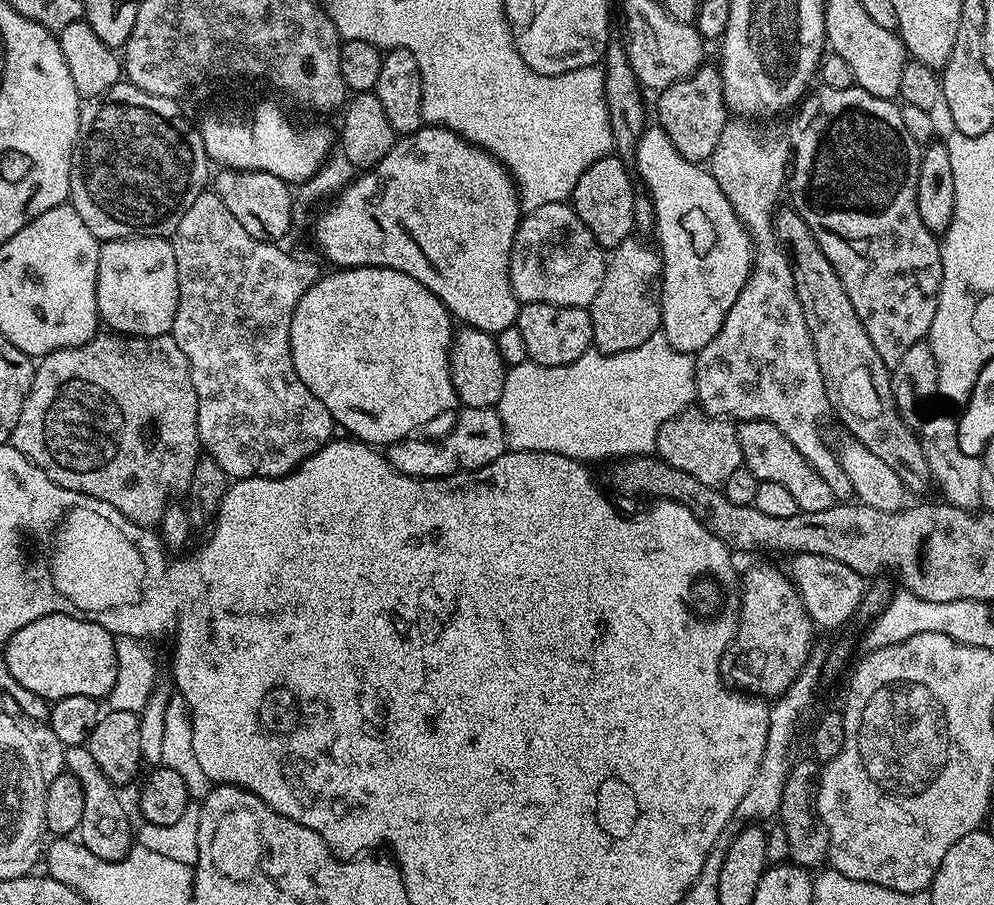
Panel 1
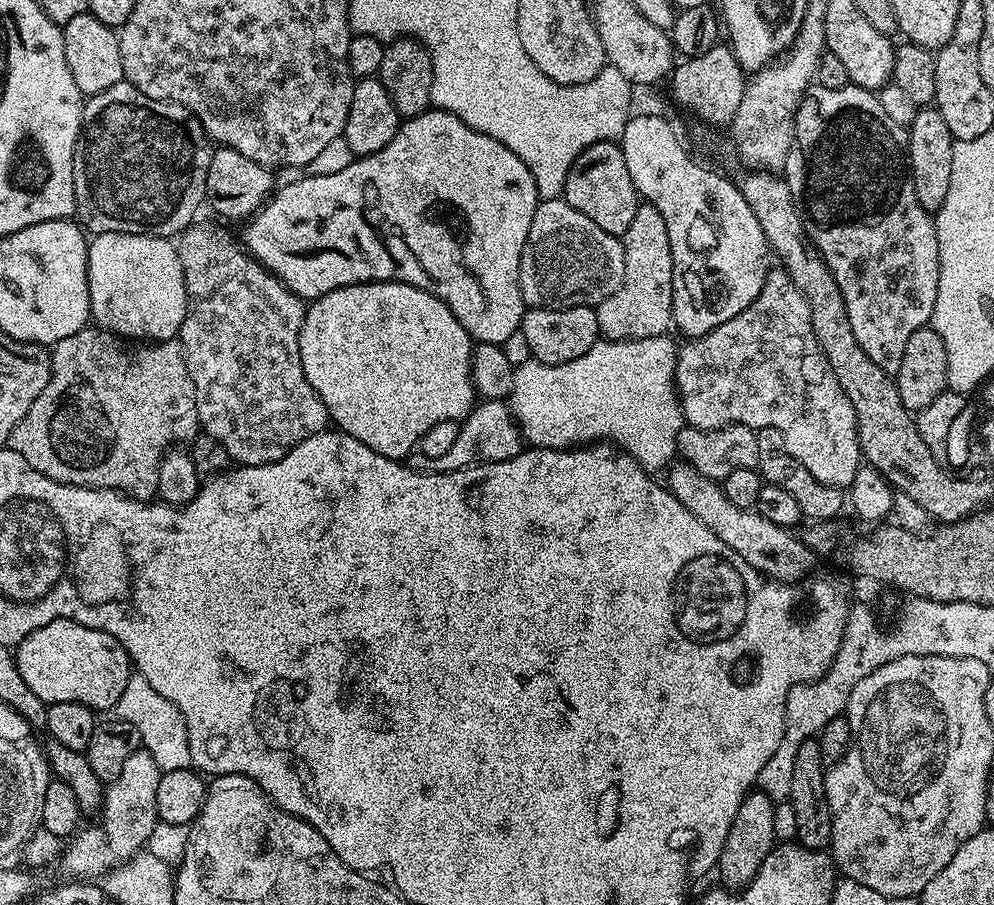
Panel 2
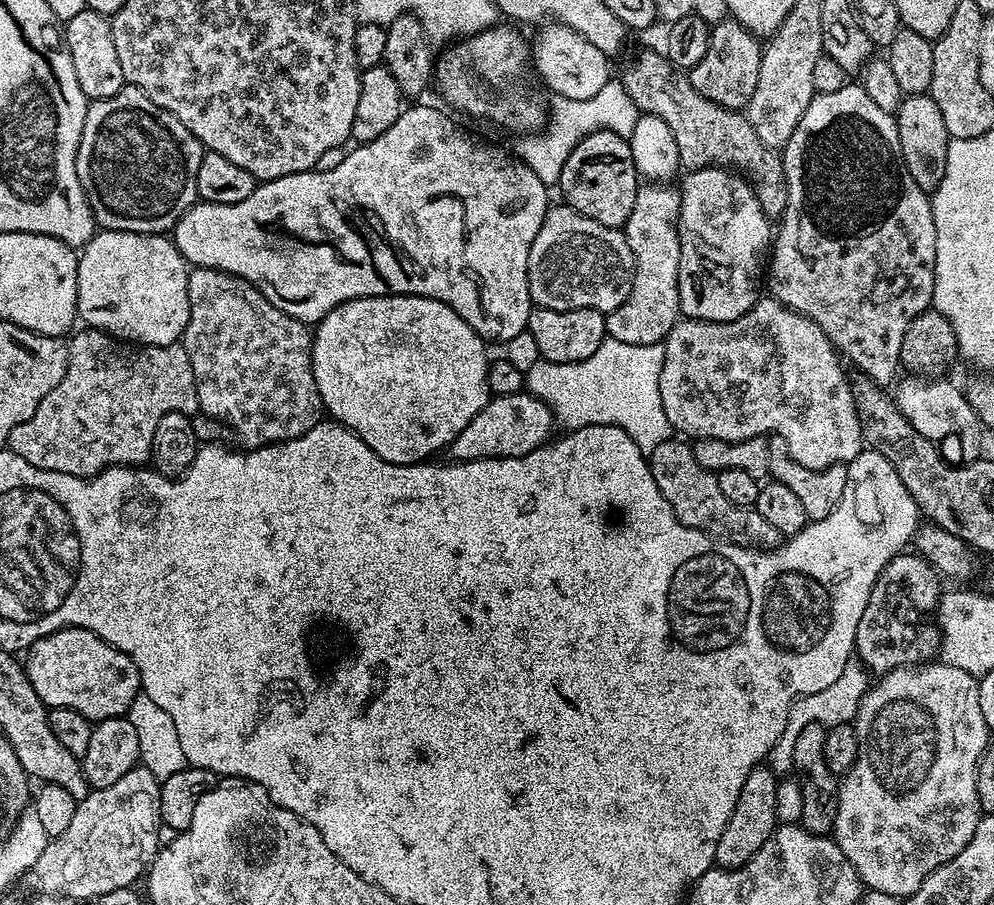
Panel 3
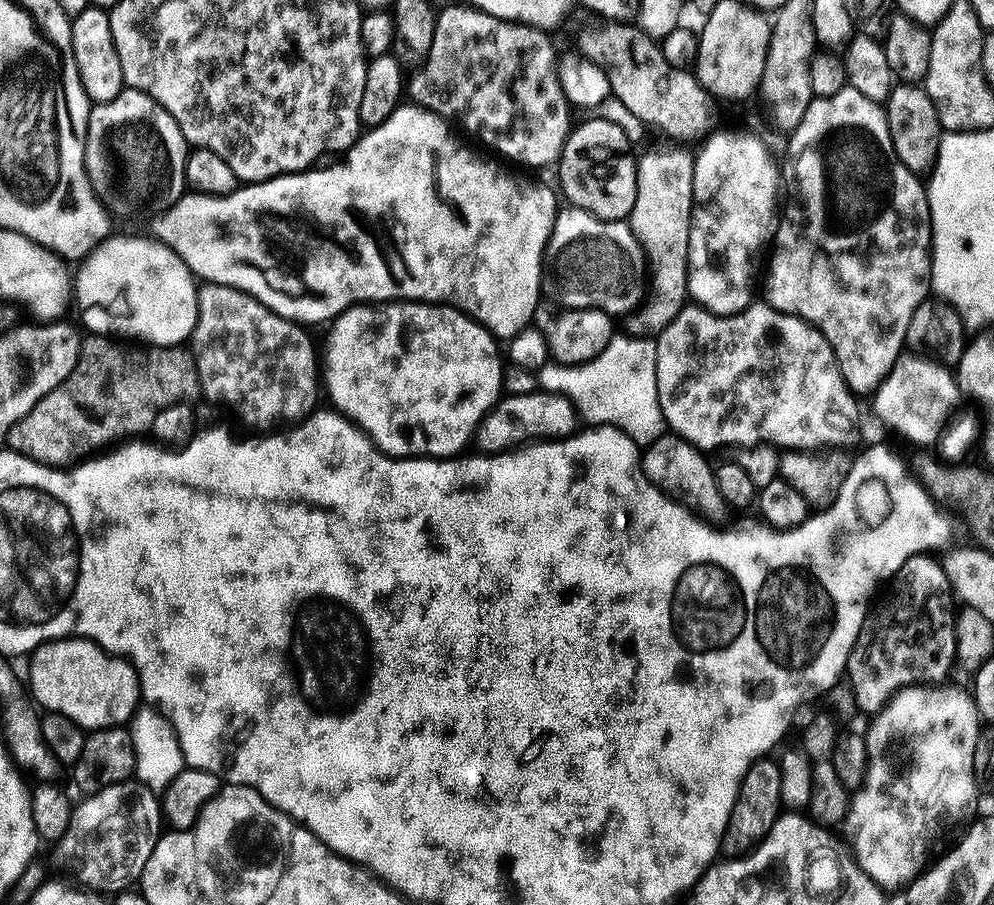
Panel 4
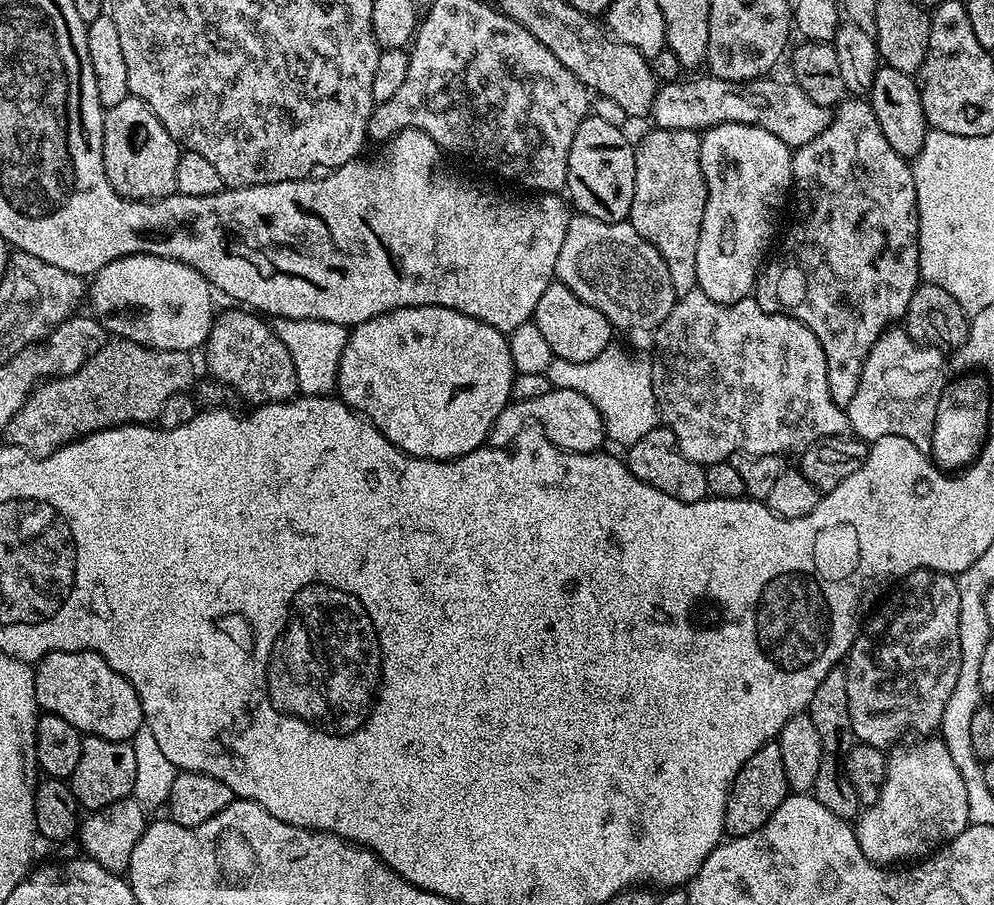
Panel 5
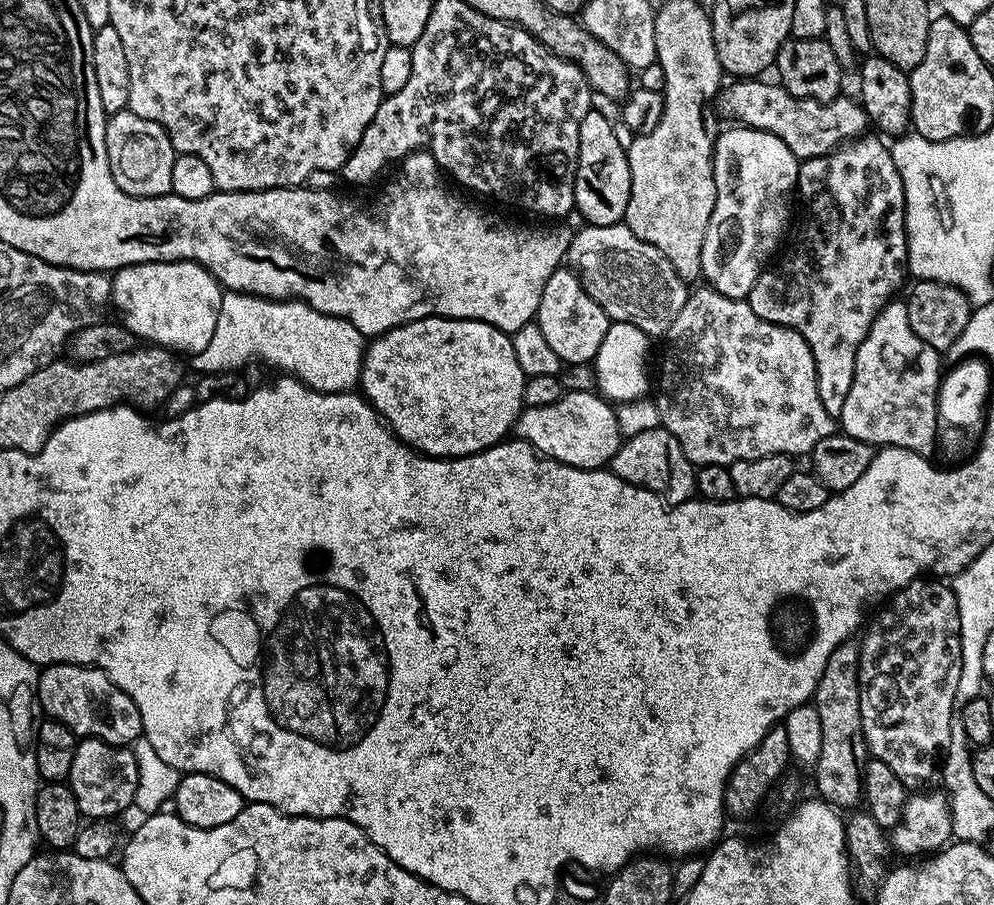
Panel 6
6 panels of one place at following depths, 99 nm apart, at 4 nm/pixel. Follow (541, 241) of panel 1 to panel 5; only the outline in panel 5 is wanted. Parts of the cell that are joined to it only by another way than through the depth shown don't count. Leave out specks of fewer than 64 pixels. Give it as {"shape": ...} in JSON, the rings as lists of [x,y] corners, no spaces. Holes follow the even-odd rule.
{"shape":[[[573,215],[568,222],[566,242],[562,242],[562,250],[558,250],[555,279],[574,290],[586,306],[594,306],[616,330],[655,330],[678,299],[662,254],[634,230],[631,222],[607,224],[598,218]]]}

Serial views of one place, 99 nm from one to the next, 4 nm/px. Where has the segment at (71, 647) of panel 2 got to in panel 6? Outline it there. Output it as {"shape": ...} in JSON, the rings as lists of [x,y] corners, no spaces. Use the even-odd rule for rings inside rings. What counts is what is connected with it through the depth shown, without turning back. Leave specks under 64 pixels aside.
{"shape":[[[50,664],[39,673],[36,697],[45,717],[62,722],[77,738],[128,746],[142,736],[138,706],[100,668],[86,664]]]}

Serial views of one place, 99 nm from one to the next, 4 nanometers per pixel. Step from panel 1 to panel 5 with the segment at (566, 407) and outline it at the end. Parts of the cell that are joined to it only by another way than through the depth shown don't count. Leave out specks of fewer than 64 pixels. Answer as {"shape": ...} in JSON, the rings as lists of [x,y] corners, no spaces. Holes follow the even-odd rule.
{"shape":[[[609,346],[598,358],[581,364],[554,358],[546,375],[553,388],[578,390],[578,394],[586,394],[586,398],[598,406],[598,414],[602,414],[605,437],[611,443],[613,440],[616,444],[630,446],[658,427],[658,413],[649,365],[645,361],[643,364],[640,360],[631,360],[616,347]]]}

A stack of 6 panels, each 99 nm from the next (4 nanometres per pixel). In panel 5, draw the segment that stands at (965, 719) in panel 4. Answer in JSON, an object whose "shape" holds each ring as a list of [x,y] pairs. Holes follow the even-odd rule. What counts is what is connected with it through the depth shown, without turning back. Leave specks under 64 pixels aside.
{"shape":[[[940,738],[921,740],[924,740],[921,744],[905,743],[891,749],[882,794],[855,821],[858,846],[877,866],[896,866],[899,860],[916,862],[927,858],[968,828],[966,787],[950,751]]]}

